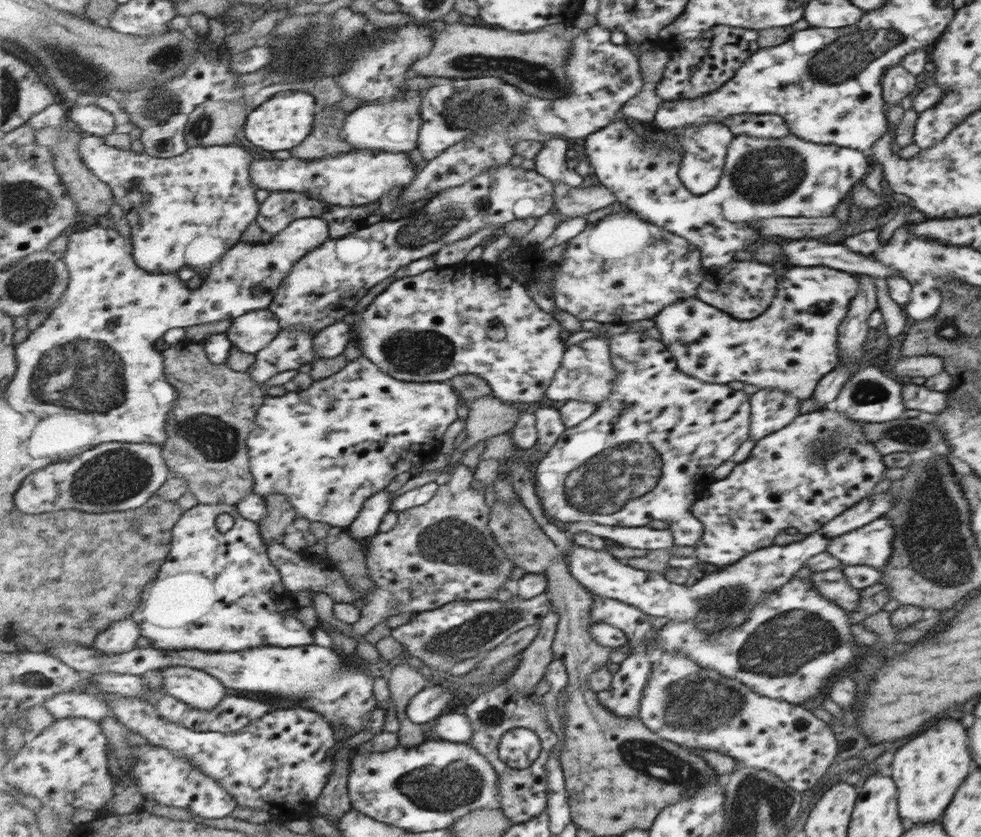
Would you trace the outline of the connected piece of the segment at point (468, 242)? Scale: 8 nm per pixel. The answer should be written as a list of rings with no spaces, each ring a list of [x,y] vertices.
[[[486,226],[486,228],[482,228],[478,234],[476,233],[469,238],[465,238],[465,240],[458,240],[457,242],[448,244],[445,248],[442,248],[437,255],[431,255],[431,259],[433,259],[436,268],[458,267],[458,264],[461,264],[462,261],[464,262],[467,254],[469,254],[473,248],[481,246],[481,244],[487,240],[485,236],[491,236],[491,234],[495,232],[495,228],[501,227],[503,228],[503,226]]]

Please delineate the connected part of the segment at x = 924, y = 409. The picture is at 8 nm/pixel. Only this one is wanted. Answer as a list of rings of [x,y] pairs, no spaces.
[[[903,380],[901,398],[907,410],[919,410],[922,415],[932,415],[946,407],[947,397],[948,392],[927,390],[923,385],[914,385]]]

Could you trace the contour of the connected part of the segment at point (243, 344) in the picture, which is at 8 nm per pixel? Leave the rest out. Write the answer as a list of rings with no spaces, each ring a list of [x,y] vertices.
[[[269,309],[244,314],[233,320],[233,326],[226,334],[233,343],[233,350],[257,354],[267,349],[282,332],[279,319]]]

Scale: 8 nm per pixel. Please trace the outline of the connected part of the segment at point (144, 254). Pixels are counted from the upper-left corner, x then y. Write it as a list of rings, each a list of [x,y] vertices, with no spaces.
[[[87,136],[79,145],[85,164],[113,189],[117,204],[125,211],[132,228],[134,254],[137,264],[151,274],[176,274],[183,266],[191,266],[197,273],[204,273],[217,266],[221,259],[241,241],[247,227],[260,213],[257,202],[259,187],[252,181],[250,171],[257,155],[247,152],[241,144],[199,146],[187,149],[171,158],[155,158],[145,150],[135,153],[109,146],[104,137]]]

